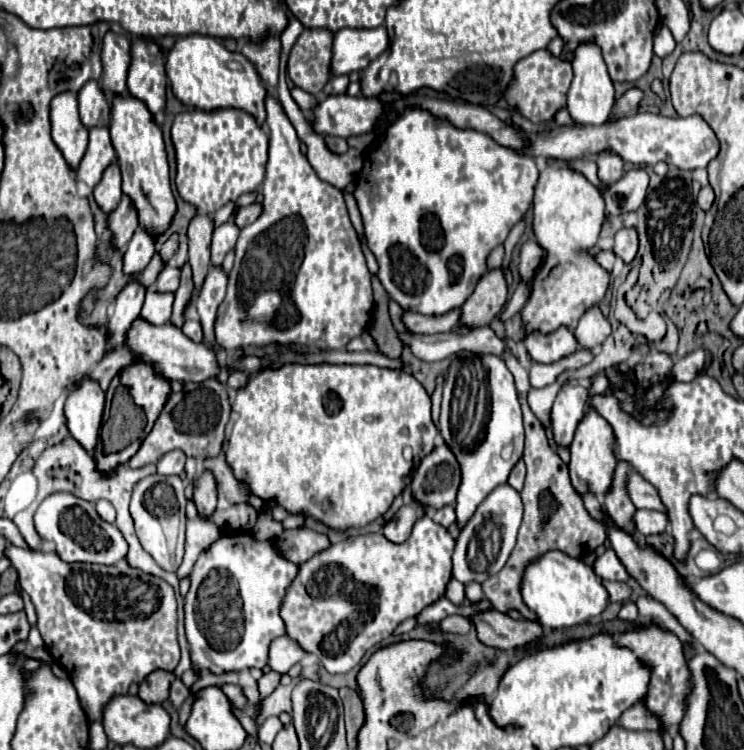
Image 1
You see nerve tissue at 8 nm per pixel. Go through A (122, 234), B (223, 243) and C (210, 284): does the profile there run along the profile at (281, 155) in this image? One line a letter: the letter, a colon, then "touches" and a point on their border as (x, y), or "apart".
A: apart
B: touches (236, 238)
C: touches (218, 308)

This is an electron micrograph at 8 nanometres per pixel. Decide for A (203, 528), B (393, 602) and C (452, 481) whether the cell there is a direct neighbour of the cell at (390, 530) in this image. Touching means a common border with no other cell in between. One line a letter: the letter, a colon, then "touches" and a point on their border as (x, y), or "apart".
A: apart
B: touches (406, 538)
C: touches (419, 503)

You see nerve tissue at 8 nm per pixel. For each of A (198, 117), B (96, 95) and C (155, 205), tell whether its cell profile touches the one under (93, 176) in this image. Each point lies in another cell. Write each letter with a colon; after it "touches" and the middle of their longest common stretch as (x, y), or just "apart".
A: apart
B: touches (98, 126)
C: touches (111, 143)

